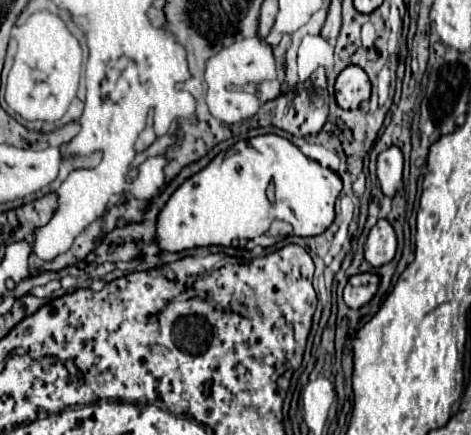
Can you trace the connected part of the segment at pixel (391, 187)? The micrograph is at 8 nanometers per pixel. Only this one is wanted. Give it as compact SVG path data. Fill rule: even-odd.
M391 146L377 158L377 180L385 196L389 198L395 196L401 184L401 174L403 174L403 154L399 148Z

